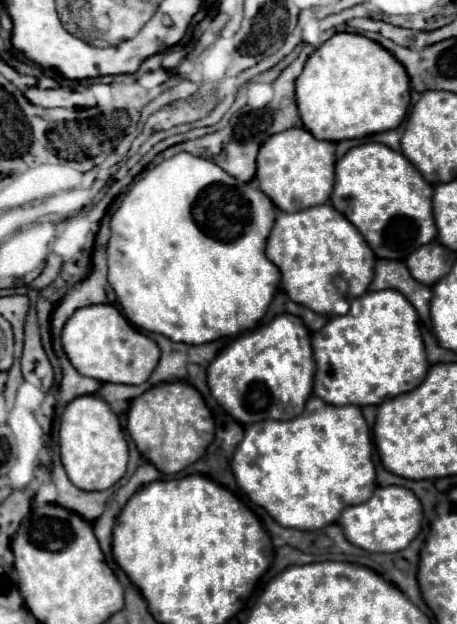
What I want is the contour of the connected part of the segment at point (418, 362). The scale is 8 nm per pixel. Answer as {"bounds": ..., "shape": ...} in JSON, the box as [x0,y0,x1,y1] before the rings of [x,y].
{"bounds":[311,290,429,406],"shape":[[[379,290],[379,292],[367,292],[355,302],[351,302],[351,310],[343,316],[331,318],[321,330],[317,330],[311,338],[313,346],[313,358],[315,358],[315,382],[313,382],[313,394],[325,400],[331,406],[367,406],[367,404],[381,404],[385,398],[399,396],[407,390],[413,390],[421,382],[429,362],[425,356],[425,346],[421,340],[421,332],[417,326],[417,312],[407,302],[403,294],[397,290]]]}

